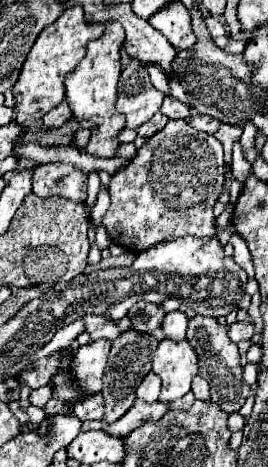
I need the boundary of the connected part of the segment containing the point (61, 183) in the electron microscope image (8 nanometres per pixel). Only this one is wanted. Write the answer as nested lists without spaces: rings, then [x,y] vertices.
[[[43,164],[33,168],[33,192],[37,196],[67,196],[83,202],[87,198],[87,176],[73,164]]]

